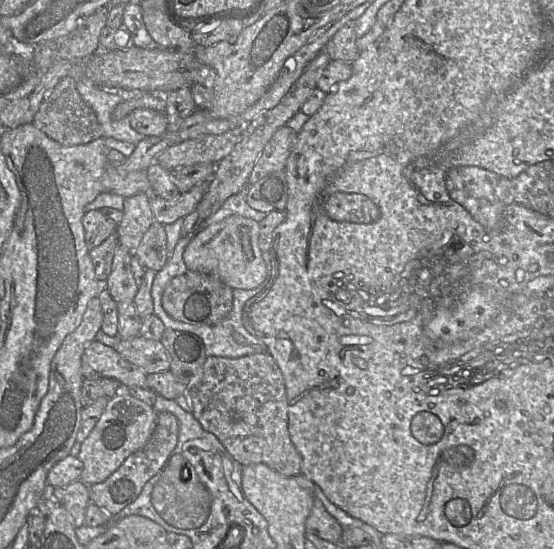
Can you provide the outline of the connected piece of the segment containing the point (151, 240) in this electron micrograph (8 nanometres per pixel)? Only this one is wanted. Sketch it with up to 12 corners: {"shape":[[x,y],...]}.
{"shape":[[153,222],[132,253],[159,272],[169,259],[164,225]]}

